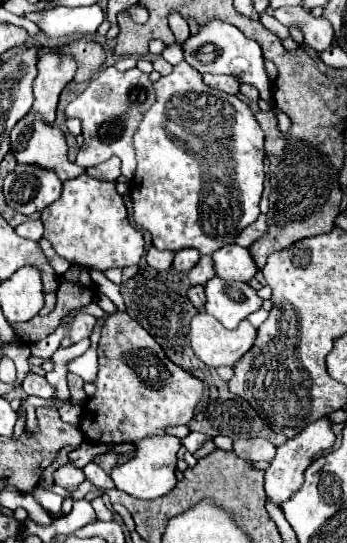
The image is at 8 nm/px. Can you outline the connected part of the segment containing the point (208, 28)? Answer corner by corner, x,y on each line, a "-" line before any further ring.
211,21
199,29
197,35
189,37
185,41
185,61
195,67
199,73
213,73
213,75
233,75
241,83
255,85
259,89
260,98
269,102
271,109
276,112
278,127
283,133
287,133
291,126
290,119
282,112
277,111
272,98
269,77
265,71
265,59
263,51
257,45
257,41
245,37
237,27
223,23
223,21

